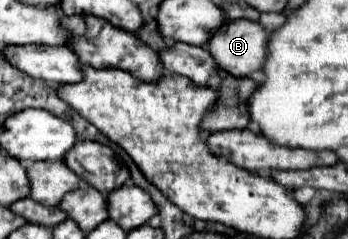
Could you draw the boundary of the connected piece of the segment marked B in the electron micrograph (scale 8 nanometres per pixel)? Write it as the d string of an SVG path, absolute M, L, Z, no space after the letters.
M237 19L233 23L223 25L213 35L213 39L209 41L209 51L215 57L215 61L219 63L219 67L229 71L231 75L235 75L235 77L249 77L249 75L253 75L253 73L263 69L263 63L267 59L269 39L271 39L271 33L267 33L265 27L259 21Z

